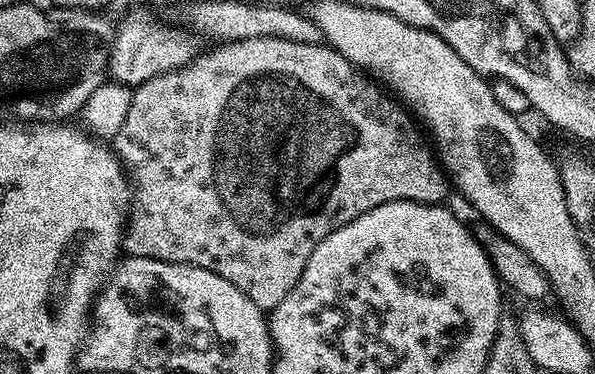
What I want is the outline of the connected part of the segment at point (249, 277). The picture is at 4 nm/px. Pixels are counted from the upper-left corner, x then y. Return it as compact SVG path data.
M255 37L226 41L215 47L210 53L198 54L182 69L160 73L136 86L127 117L123 119L123 127L119 127L117 136L112 138L111 148L117 154L117 160L131 186L131 204L123 230L123 249L128 256L215 271L215 275L239 287L239 291L243 291L243 295L247 295L255 307L272 311L283 303L283 299L287 299L291 287L299 283L299 275L303 275L303 267L307 267L311 251L315 251L315 247L319 247L319 243L323 243L331 231L339 231L339 227L359 219L359 215L383 203L414 201L420 205L439 205L446 200L444 197L449 189L451 193L447 174L414 118L378 82L360 72L356 65L343 59L343 55L327 44L295 43L283 37Z

